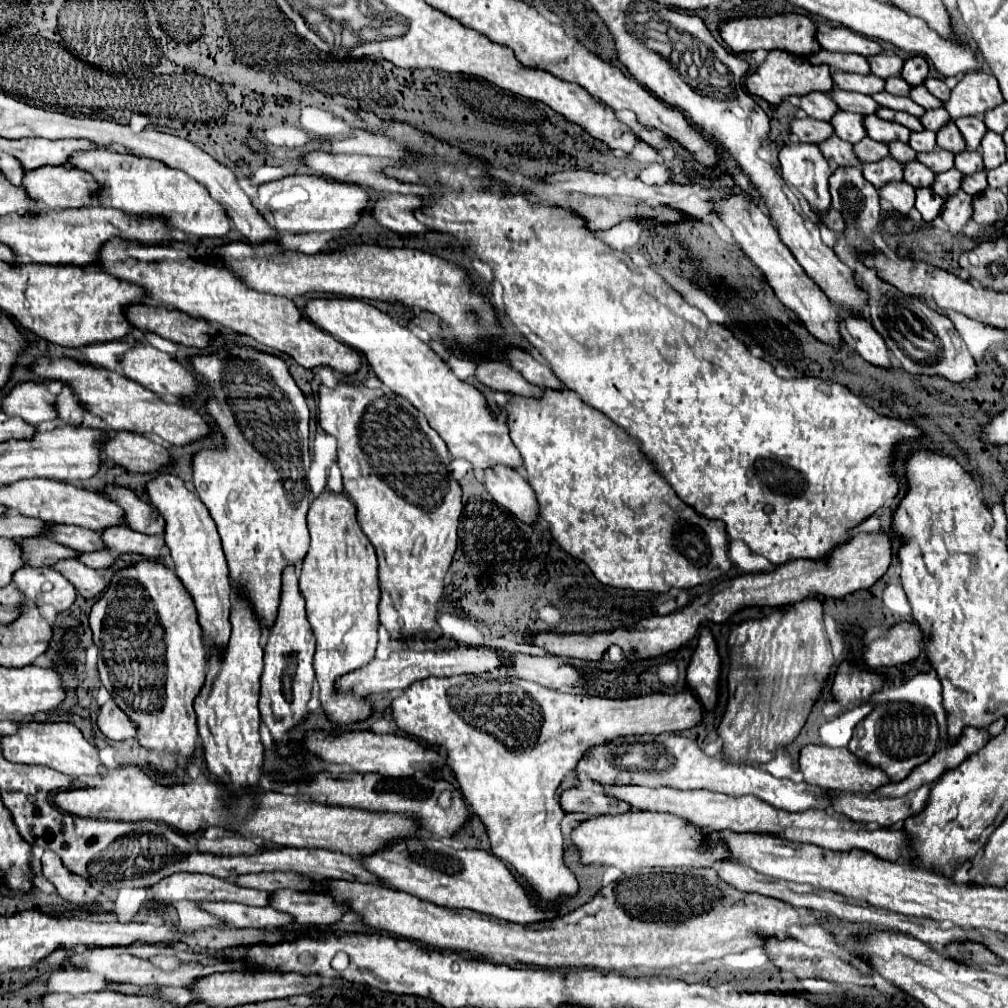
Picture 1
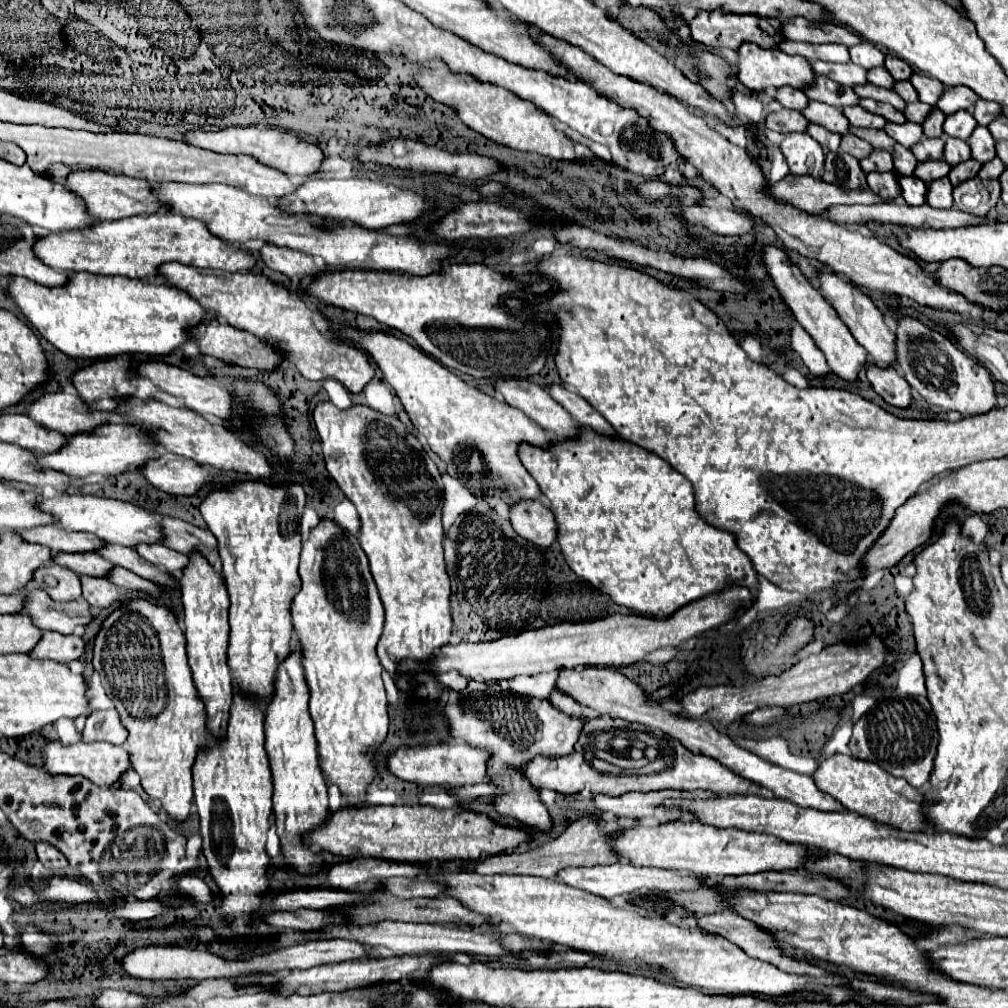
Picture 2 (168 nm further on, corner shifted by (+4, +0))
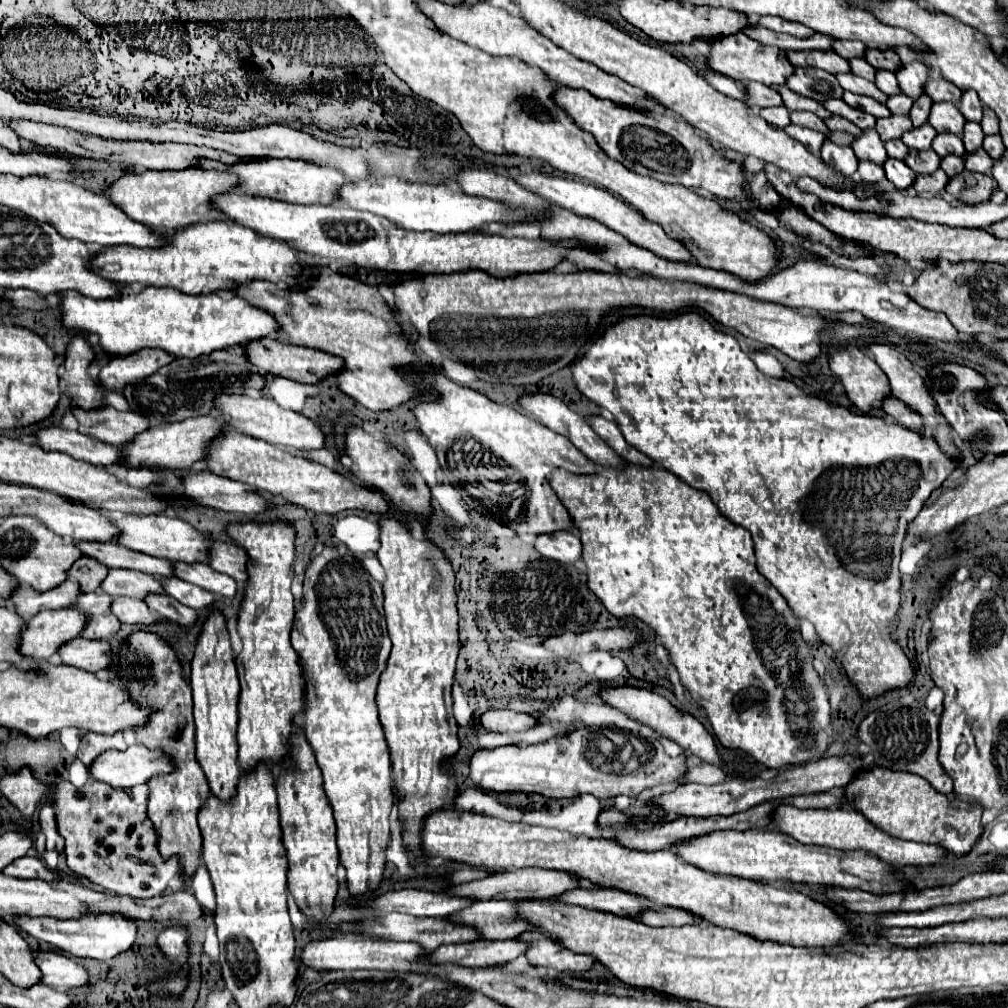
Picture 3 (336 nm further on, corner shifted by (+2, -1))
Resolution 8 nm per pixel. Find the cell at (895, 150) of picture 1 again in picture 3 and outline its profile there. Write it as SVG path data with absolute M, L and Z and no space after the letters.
M831 115L829 119L823 119L823 123L827 125L829 131L849 131L853 135L857 135L861 129L857 129L857 125L853 125L851 121L845 121L843 117L837 117L837 115Z

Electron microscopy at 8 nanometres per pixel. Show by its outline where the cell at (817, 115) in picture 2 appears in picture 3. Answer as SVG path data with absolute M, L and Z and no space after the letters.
M771 85L771 89L775 89L781 99L783 99L783 105L789 109L789 111L811 111L815 113L817 117L825 119L825 117L831 117L831 113L819 103L819 101L813 101L809 97L801 97L797 93L793 93L791 89L787 89L785 85Z

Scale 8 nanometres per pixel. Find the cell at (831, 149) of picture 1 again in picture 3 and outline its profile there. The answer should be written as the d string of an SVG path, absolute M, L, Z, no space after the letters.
M791 111L789 117L791 117L791 123L795 123L795 125L817 129L819 133L825 133L825 135L829 133L829 129L825 129L825 123L819 117L815 117L813 113L809 113L809 111Z

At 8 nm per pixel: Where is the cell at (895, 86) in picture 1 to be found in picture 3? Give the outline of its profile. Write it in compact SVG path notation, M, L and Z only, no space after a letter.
M851 57L847 59L849 61L849 67L851 67L851 73L857 75L857 77L863 77L867 81L873 81L875 77L875 69L863 59L863 57Z

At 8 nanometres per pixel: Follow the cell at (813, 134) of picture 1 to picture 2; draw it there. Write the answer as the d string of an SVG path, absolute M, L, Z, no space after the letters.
M781 110L781 112L773 112L767 116L767 128L775 130L779 134L789 134L789 132L807 132L809 128L809 120L795 110Z

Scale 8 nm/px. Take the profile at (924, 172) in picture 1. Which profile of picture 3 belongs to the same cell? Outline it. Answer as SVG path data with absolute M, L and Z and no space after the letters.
M893 139L893 141L885 141L885 149L887 149L887 155L889 157L895 157L895 159L905 159L905 153L907 153L907 147L903 141L899 139Z

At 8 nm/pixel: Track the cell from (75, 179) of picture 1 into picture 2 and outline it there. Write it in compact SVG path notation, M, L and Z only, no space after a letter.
M87 170L87 172L71 172L71 176L67 176L63 180L63 186L69 188L77 198L81 198L85 202L87 212L95 218L95 220L119 220L119 218L127 218L127 216L135 216L135 214L153 214L161 210L161 204L151 196L149 192L149 182L147 180L137 180L137 178L129 178L129 176L115 176L115 174L107 174L107 172L95 172L95 170Z

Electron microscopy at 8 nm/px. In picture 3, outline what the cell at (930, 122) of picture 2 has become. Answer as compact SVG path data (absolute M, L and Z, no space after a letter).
M921 95L921 97L917 97L917 99L913 101L913 107L911 107L911 111L909 111L909 119L913 121L913 127L927 123L929 105L931 105L931 103L933 103L933 101L931 101L929 97L925 97L925 95Z

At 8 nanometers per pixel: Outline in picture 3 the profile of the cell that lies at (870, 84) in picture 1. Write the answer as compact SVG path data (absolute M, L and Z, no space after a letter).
M787 49L785 57L793 65L813 65L817 69L825 69L829 73L849 73L849 63L833 53L831 49L805 49L805 51L793 51Z

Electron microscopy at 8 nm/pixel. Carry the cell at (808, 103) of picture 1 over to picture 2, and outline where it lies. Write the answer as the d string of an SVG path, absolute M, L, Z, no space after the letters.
M783 86L775 92L775 98L785 106L785 108L791 108L791 110L803 110L807 108L809 104L809 98L805 96L803 90L797 90L797 88L791 88L791 86Z

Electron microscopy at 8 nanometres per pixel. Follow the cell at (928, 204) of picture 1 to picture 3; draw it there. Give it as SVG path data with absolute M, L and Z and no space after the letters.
M887 159L883 165L883 171L885 171L885 177L899 189L907 189L911 183L913 183L913 177L915 173L903 163L903 161L897 161L897 159Z

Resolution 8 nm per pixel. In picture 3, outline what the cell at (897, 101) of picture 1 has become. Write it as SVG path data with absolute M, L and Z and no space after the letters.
M837 73L835 77L837 77L839 85L841 85L845 91L851 91L851 93L857 93L857 95L865 95L865 97L873 97L873 99L877 99L877 101L881 101L881 103L887 101L887 95L881 93L871 81L865 81L865 79L861 79L861 77L853 75L853 73Z

